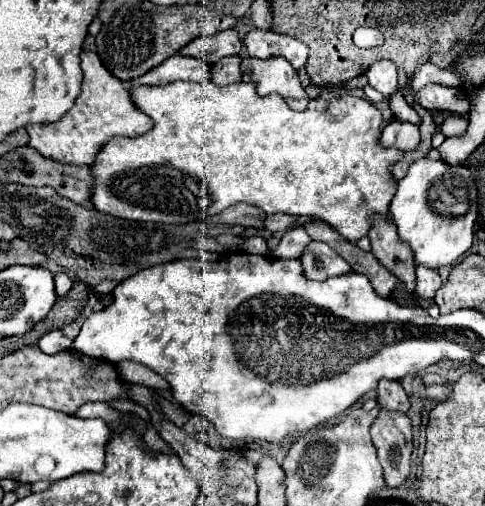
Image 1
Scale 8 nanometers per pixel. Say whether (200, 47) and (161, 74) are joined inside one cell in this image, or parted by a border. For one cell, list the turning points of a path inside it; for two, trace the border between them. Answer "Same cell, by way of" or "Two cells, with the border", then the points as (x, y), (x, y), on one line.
Two cells, with the border (179, 54), (181, 56), (201, 59), (202, 61), (204, 61), (205, 64), (207, 64), (207, 66), (209, 66)

